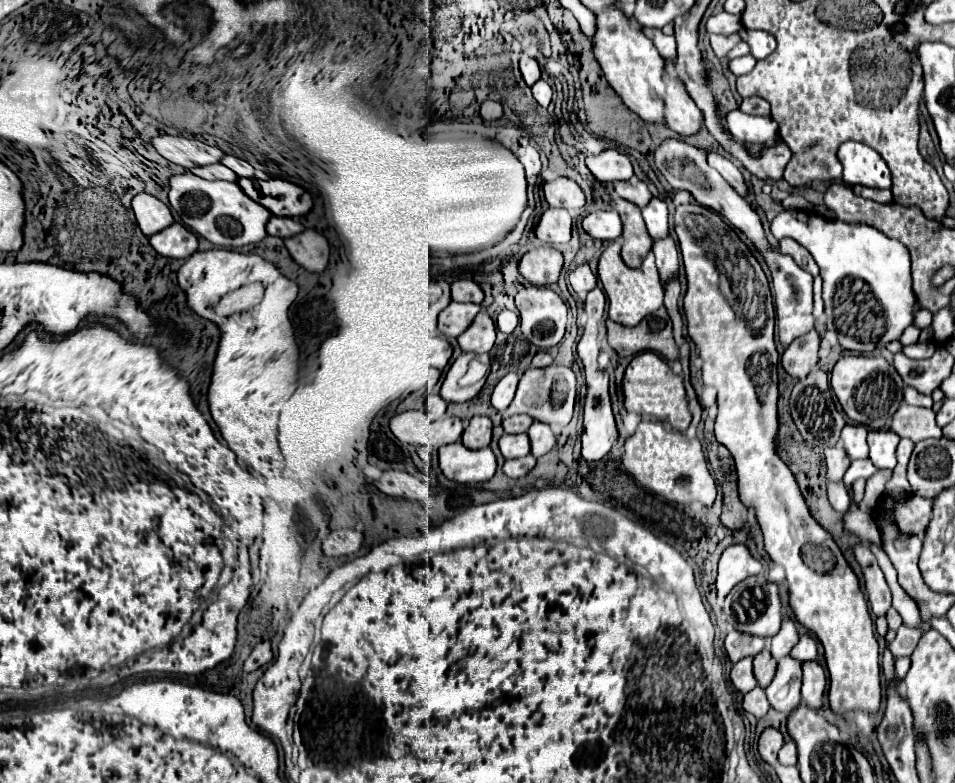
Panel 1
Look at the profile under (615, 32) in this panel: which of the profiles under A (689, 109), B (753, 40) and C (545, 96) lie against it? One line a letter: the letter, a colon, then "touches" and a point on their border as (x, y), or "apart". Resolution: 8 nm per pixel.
A: touches (662, 95)
B: apart
C: apart

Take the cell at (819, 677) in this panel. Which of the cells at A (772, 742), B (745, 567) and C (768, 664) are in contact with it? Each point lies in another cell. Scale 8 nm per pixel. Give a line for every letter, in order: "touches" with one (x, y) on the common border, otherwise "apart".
A: apart
B: apart
C: apart

